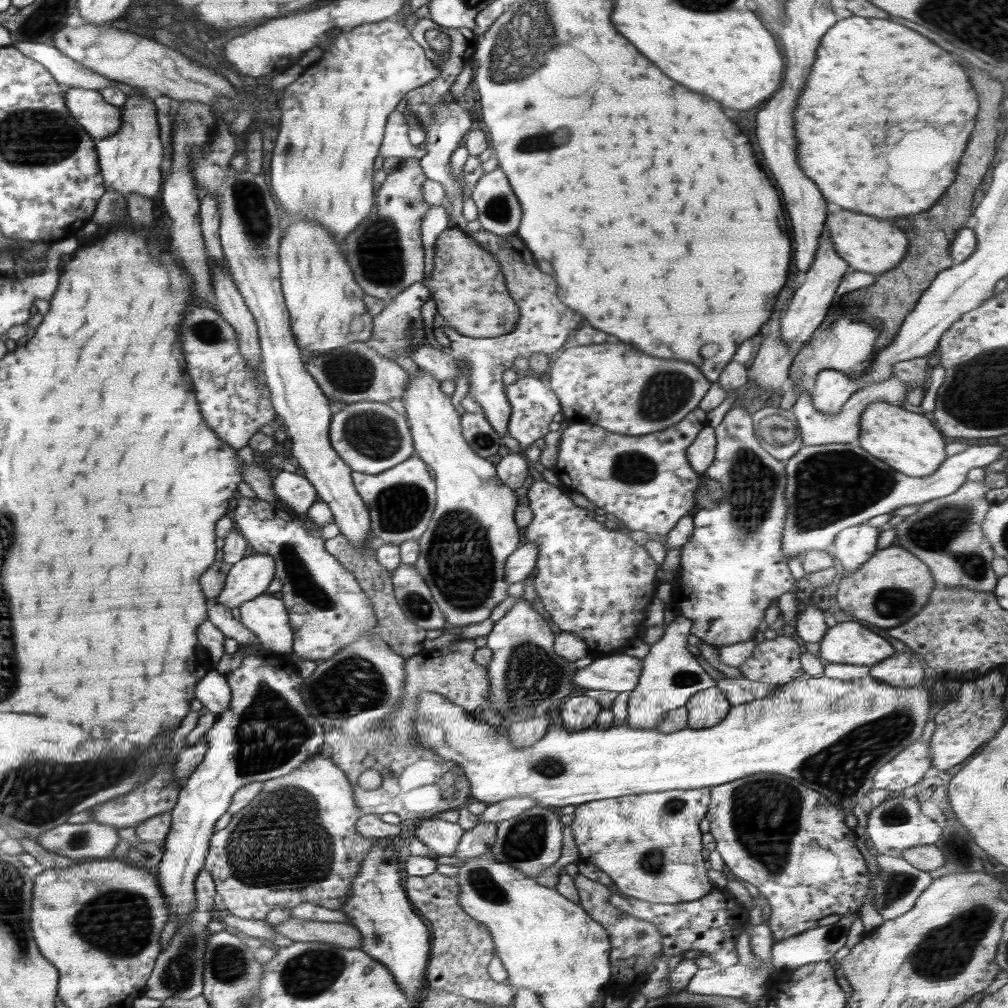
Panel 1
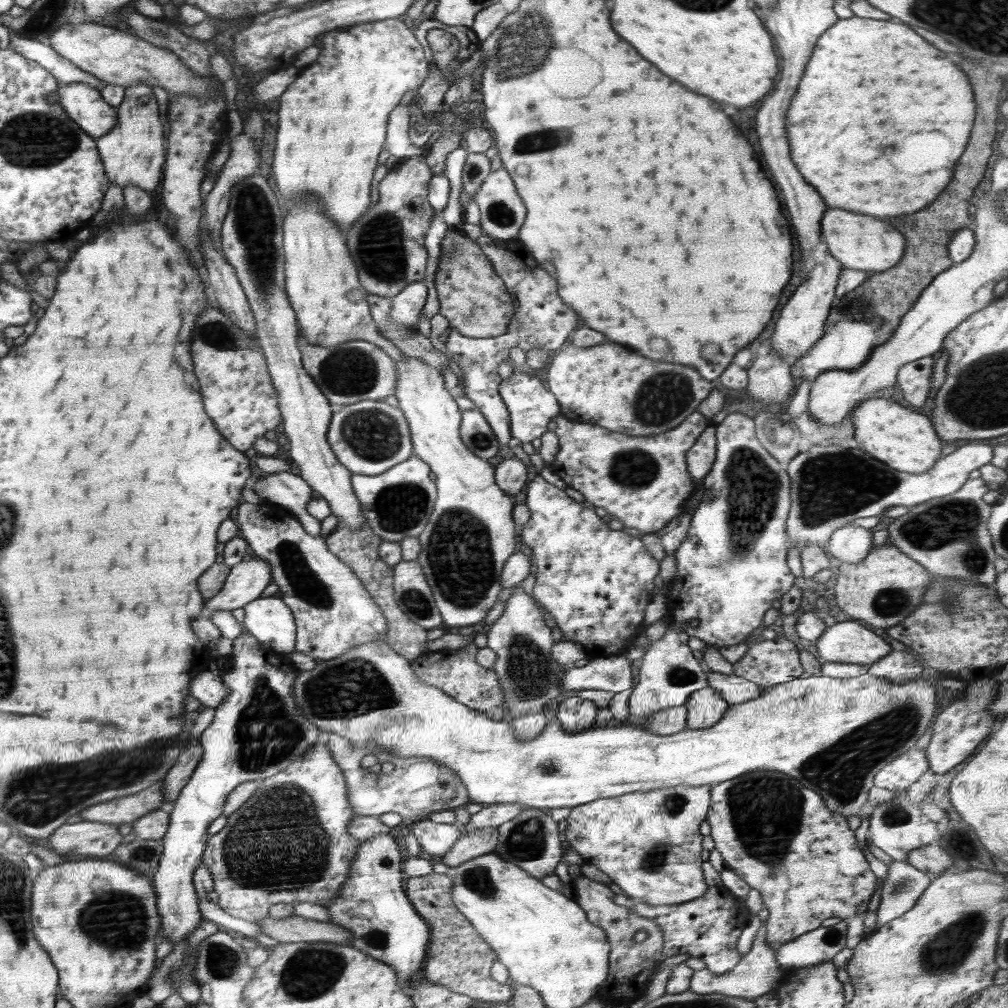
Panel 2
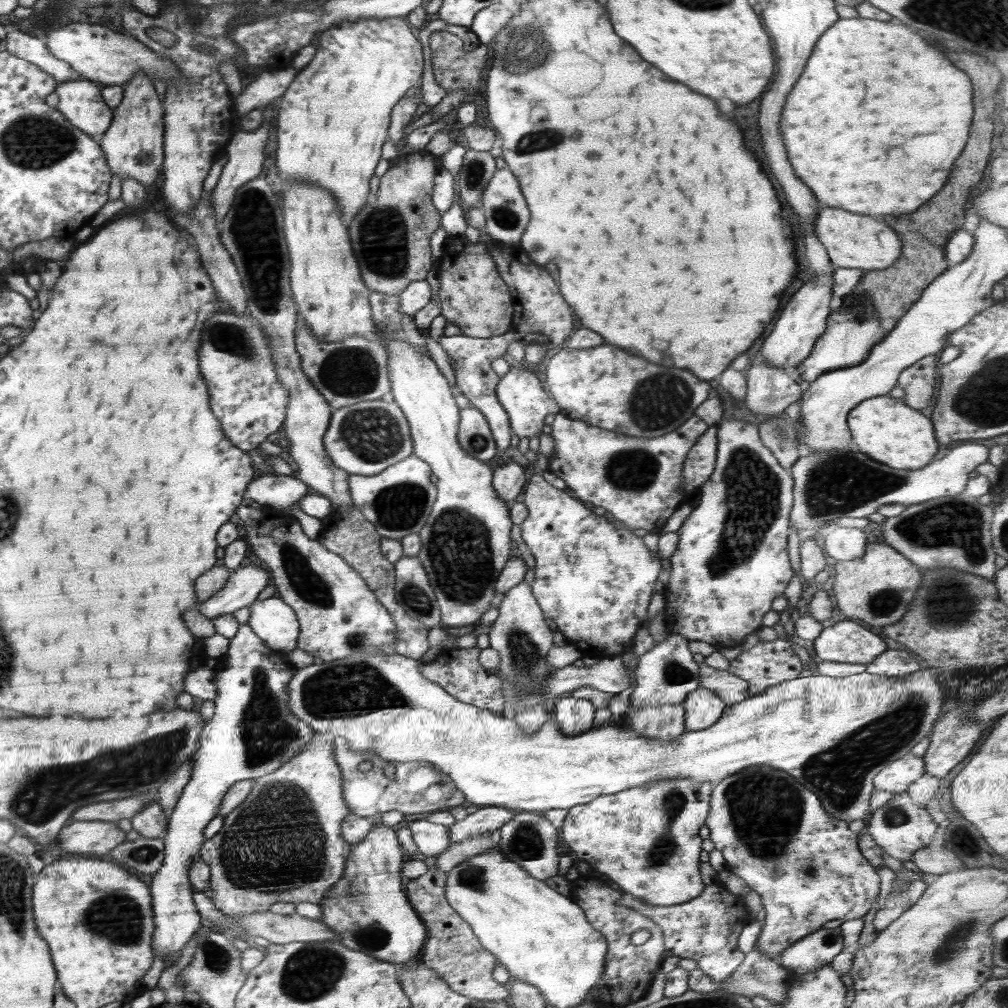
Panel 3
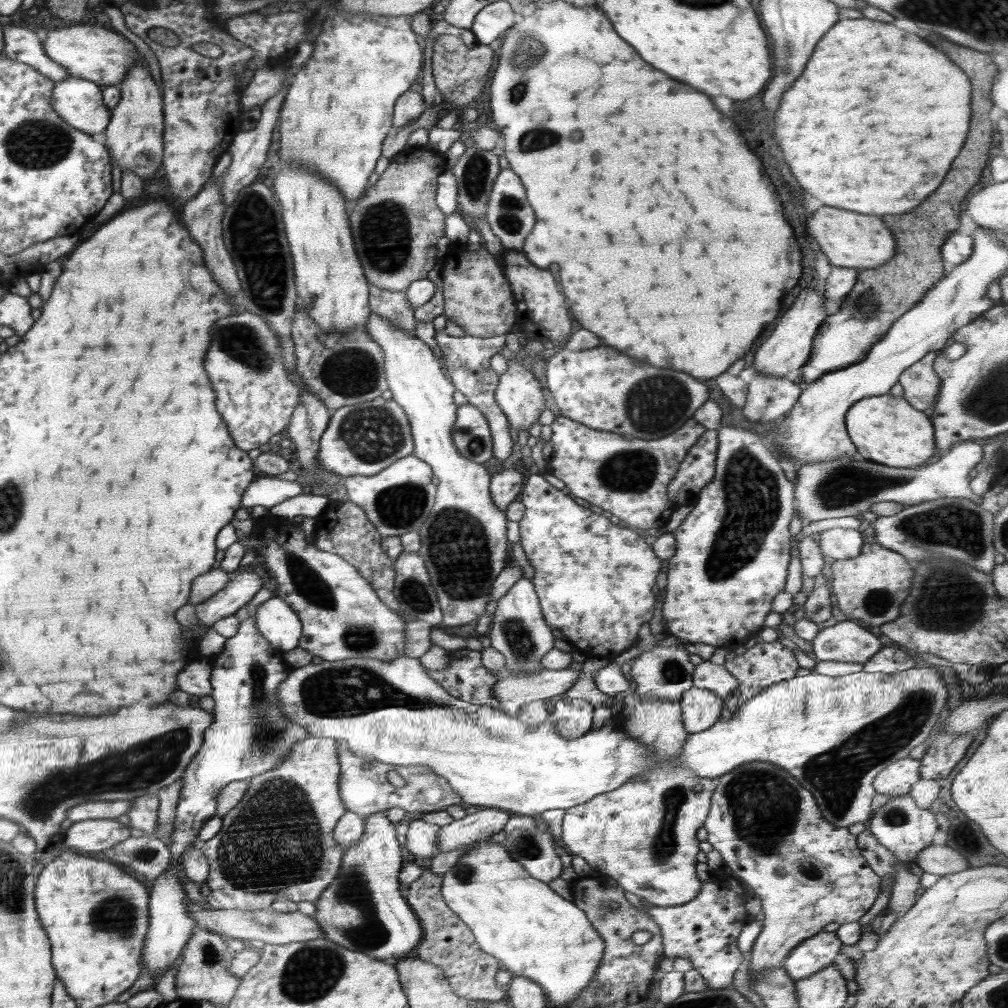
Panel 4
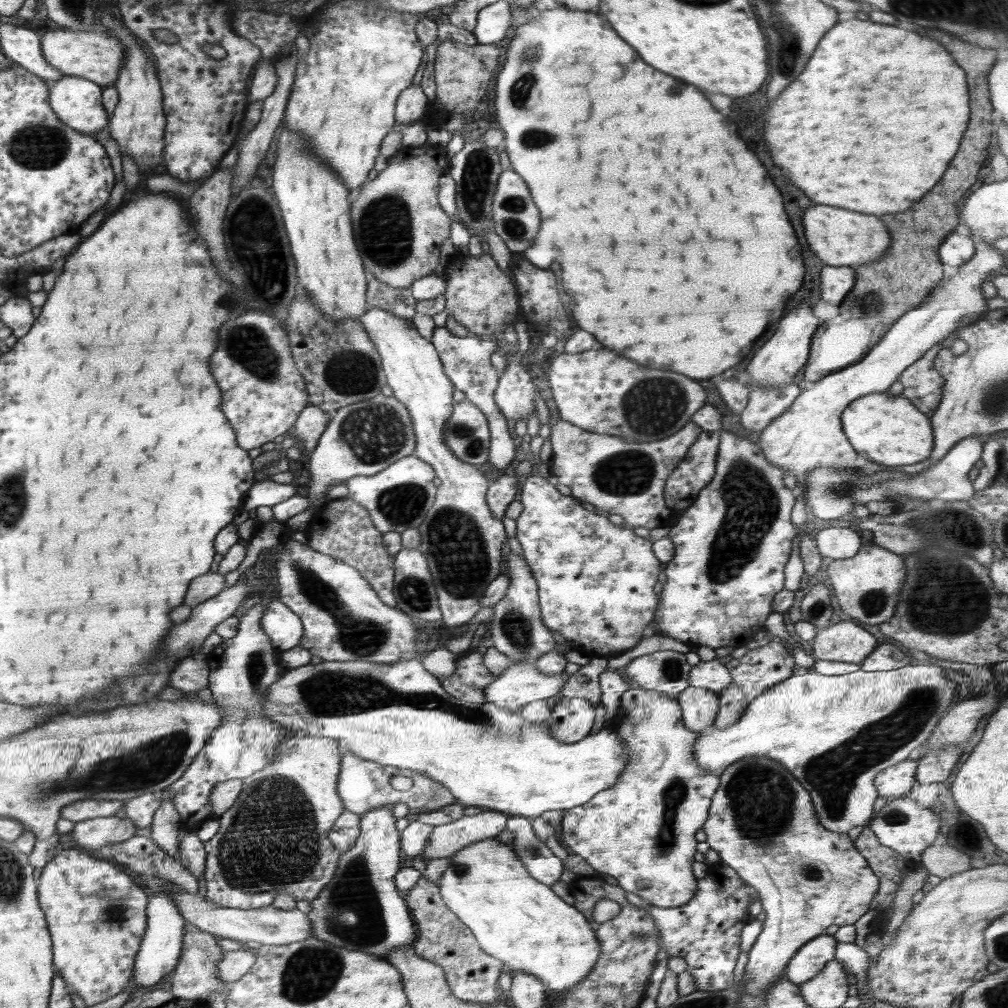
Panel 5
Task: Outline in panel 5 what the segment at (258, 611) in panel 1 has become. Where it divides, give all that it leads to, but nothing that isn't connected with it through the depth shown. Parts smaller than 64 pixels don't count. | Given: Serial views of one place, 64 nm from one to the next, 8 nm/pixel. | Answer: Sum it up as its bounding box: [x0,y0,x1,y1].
[262,599,303,652]

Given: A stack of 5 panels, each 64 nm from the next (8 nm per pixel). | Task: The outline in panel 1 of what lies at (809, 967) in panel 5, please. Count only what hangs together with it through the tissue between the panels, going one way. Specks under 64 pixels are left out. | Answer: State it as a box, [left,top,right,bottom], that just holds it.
[771,917,853,969]

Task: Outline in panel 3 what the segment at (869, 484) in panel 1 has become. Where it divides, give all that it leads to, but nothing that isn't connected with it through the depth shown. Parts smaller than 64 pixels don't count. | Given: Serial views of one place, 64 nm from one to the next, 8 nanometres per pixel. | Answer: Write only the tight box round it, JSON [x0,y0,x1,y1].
[789,441,989,539]

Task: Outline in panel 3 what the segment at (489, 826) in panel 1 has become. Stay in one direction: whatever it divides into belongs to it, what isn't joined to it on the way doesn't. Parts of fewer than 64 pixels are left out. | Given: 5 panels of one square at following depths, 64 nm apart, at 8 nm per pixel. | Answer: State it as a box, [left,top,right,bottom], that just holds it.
[435,831,501,873]

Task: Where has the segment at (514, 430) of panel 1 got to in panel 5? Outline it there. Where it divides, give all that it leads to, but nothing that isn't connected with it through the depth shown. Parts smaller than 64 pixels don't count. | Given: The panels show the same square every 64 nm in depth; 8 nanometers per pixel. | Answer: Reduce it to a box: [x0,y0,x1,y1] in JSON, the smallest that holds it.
[494,359,537,420]

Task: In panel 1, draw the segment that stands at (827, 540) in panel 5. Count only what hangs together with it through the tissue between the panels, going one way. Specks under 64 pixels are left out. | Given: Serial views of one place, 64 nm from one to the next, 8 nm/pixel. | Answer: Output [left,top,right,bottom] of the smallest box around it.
[826,523,880,573]

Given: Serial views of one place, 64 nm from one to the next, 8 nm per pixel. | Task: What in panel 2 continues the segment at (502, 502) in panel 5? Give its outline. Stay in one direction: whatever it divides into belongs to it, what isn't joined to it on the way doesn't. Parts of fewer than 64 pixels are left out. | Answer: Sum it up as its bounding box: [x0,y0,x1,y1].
[494,457,532,497]

